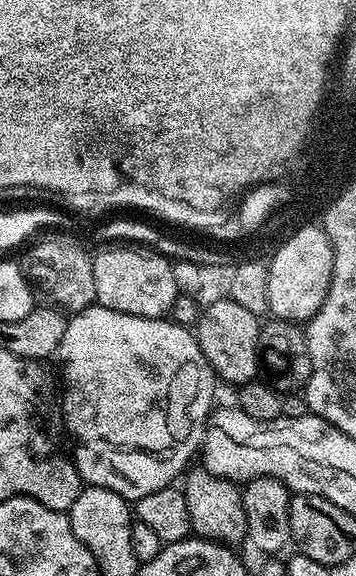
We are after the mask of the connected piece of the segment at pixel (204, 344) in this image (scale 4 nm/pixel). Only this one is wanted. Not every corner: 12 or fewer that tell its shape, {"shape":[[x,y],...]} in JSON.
{"shape":[[218,297],[195,325],[222,383],[258,377],[258,315]]}

